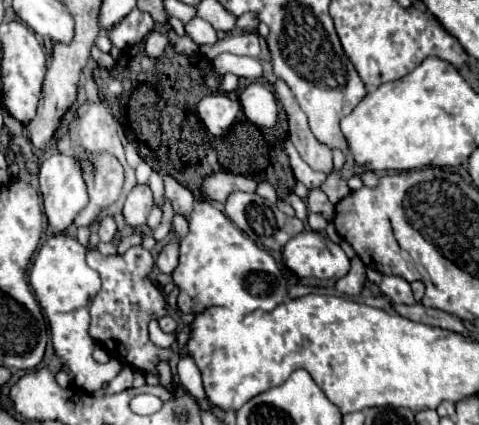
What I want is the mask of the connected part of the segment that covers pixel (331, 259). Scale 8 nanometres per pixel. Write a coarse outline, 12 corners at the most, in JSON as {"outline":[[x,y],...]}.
{"outline":[[304,230],[284,246],[298,278],[342,278],[346,254]]}

